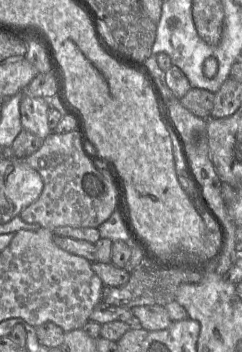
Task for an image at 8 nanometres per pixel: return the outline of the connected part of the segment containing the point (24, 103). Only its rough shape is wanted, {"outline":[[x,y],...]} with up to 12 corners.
{"outline":[[24,94],[23,129],[45,139],[50,100]]}

